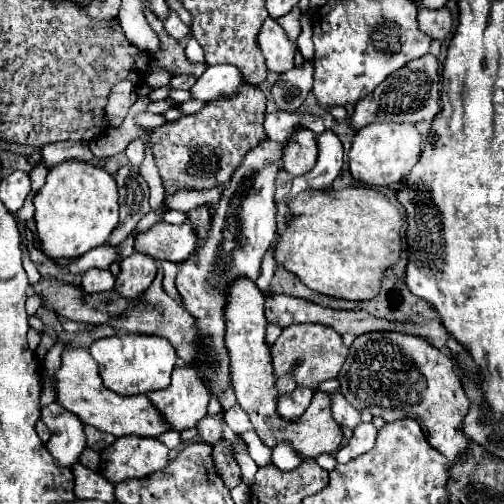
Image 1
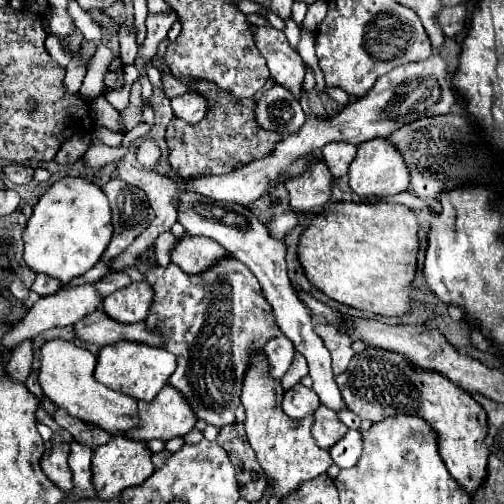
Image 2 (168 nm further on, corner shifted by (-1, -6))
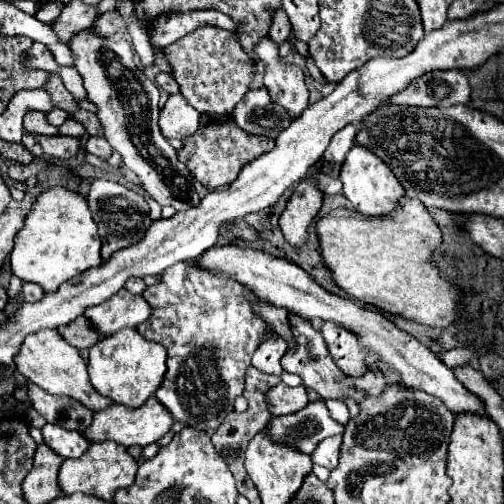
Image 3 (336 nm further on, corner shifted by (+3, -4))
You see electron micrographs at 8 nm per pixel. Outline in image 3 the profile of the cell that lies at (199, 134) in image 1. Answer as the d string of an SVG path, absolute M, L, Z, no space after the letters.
M203 116L197 134L183 140L183 148L179 150L179 160L195 174L195 180L205 184L209 190L229 186L239 176L241 168L271 150L273 140L263 136L251 136L239 126L235 126L231 116Z

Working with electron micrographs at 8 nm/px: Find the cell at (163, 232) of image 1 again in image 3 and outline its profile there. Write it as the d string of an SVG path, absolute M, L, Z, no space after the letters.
M225 244L225 246L213 246L207 252L203 252L197 258L197 268L227 274L227 276L235 278L237 282L249 286L253 290L253 294L257 294L259 298L265 298L271 304L281 306L287 312L299 314L307 320L315 320L315 318L317 320L333 320L333 322L339 322L339 326L347 326L347 330L351 328L353 334L359 336L363 346L367 346L367 350L371 350L373 354L379 356L383 366L393 368L401 374L401 382L405 386L419 388L419 390L425 390L427 394L441 398L453 414L487 416L483 402L475 394L471 394L455 378L453 370L447 368L429 348L425 348L421 342L417 342L409 332L403 332L401 328L397 328L381 312L361 304L361 302L353 302L353 300L347 300L347 298L327 292L295 262L285 260L285 258L275 258L261 250L237 248L237 246Z

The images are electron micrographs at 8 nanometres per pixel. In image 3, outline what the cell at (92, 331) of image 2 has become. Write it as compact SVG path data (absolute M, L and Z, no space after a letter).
M83 316L75 318L69 324L59 326L57 332L65 338L65 342L69 342L71 346L75 346L77 350L91 348L97 340L101 340L101 336L91 328L91 324L87 322L87 318L83 318Z

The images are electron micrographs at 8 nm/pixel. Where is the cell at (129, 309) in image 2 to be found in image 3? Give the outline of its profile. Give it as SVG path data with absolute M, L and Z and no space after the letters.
M121 288L109 300L89 306L83 316L101 336L111 336L121 328L135 328L145 322L149 318L149 306L143 296L133 296L129 290Z

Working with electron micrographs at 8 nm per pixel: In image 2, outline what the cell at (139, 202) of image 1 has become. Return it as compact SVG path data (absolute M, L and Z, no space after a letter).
M115 178L115 180L111 180L111 182L107 182L107 184L103 186L103 190L105 190L105 194L107 194L107 198L109 198L109 204L111 204L113 224L115 224L115 236L113 236L113 240L111 240L107 252L103 254L101 264L99 264L99 266L95 264L95 268L91 268L89 272L83 274L83 280L87 280L87 282L95 282L95 280L99 280L101 276L105 276L105 274L107 274L107 260L111 260L113 256L119 256L119 254L147 228L147 224L151 222L151 206L147 204L145 192L139 192L139 188L129 186L129 184L127 184L125 180L121 180L121 178Z

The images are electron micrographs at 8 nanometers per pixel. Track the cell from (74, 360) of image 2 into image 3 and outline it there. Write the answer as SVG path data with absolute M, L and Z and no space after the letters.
M39 330L35 334L29 334L21 342L19 352L15 354L15 366L27 380L41 386L49 394L75 398L81 404L85 404L87 408L91 408L91 410L103 410L103 408L107 408L111 404L109 398L101 396L91 386L89 376L87 376L87 364L81 358L79 350L75 350L75 348L71 348L71 344L63 342L63 338L59 338L57 330Z

